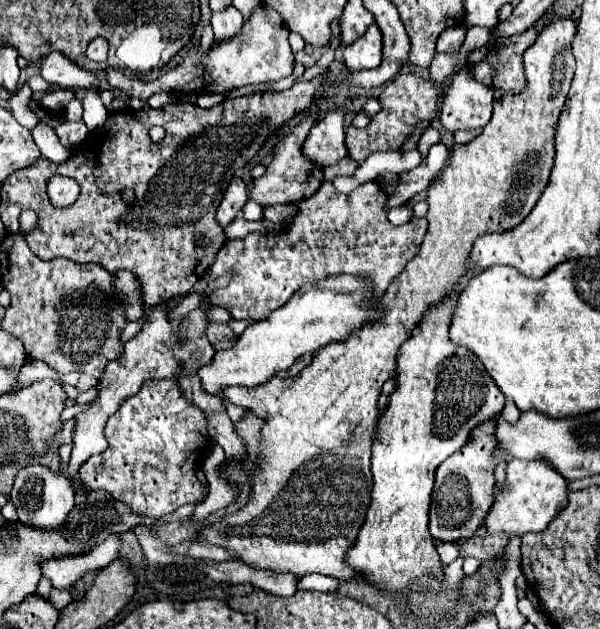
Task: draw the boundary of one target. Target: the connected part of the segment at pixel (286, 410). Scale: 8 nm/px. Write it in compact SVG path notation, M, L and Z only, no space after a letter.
M555 18L551 20L537 36L535 44L531 48L525 50L523 54L523 64L525 64L525 78L527 78L527 84L523 88L523 92L519 94L505 94L501 100L495 100L493 104L493 116L489 120L489 124L485 124L483 132L469 144L455 144L453 146L453 154L449 158L449 166L443 168L443 172L439 174L437 182L429 186L427 190L427 204L429 204L429 210L427 210L427 234L425 234L425 240L421 242L421 248L417 252L417 256L413 256L413 260L409 260L409 264L405 264L403 272L399 276L395 276L389 284L389 288L385 290L383 298L381 298L381 308L383 308L383 314L377 318L377 322L369 322L369 324L363 324L361 328L355 328L349 336L349 340L343 340L343 342L333 342L333 344L327 344L325 348L321 348L315 356L313 356L313 362L295 378L279 378L275 376L273 380L257 386L257 388L241 388L241 386L235 386L235 388L225 388L225 396L237 404L237 406L243 406L245 410L251 410L259 420L261 420L261 432L259 432L259 452L257 452L257 466L253 468L251 472L251 488L253 488L253 494L249 498L249 502L239 510L235 512L235 526L229 518L223 518L221 520L221 526L209 526L205 530L201 530L199 534L195 534L195 542L203 542L203 544L213 544L213 546L219 546L223 550L227 550L229 554L233 554L235 560L241 560L245 564L253 564L257 568L265 568L265 570L277 570L277 572L291 572L295 576L305 576L305 574L325 574L325 576L333 576L333 578L339 578L339 580L351 580L355 576L355 572L343 562L343 556L345 552L353 546L355 538L357 538L357 532L359 532L359 526L363 524L365 520L365 512L369 508L369 502L371 502L371 488L373 488L373 478L371 478L371 438L373 438L373 428L375 428L375 422L379 418L379 408L377 408L377 398L381 394L381 386L385 380L393 378L395 376L395 356L397 356L397 350L399 346L411 336L411 330L421 322L423 318L423 312L427 310L429 304L441 300L445 296L445 292L465 274L463 270L463 264L471 252L471 246L473 242L483 236L483 234L489 234L489 232L505 232L505 230L511 230L515 228L517 224L521 224L527 214L533 210L533 206L537 204L539 196L543 194L547 182L549 182L549 166L553 166L553 158L555 158L555 128L557 128L557 120L559 120L559 114L561 114L561 108L565 104L565 98L567 98L567 92L569 92L569 86L571 86L571 80L573 80L573 72L575 72L575 60L573 60L573 52L571 52L571 42L573 42L573 36L577 34L577 22L573 18Z

